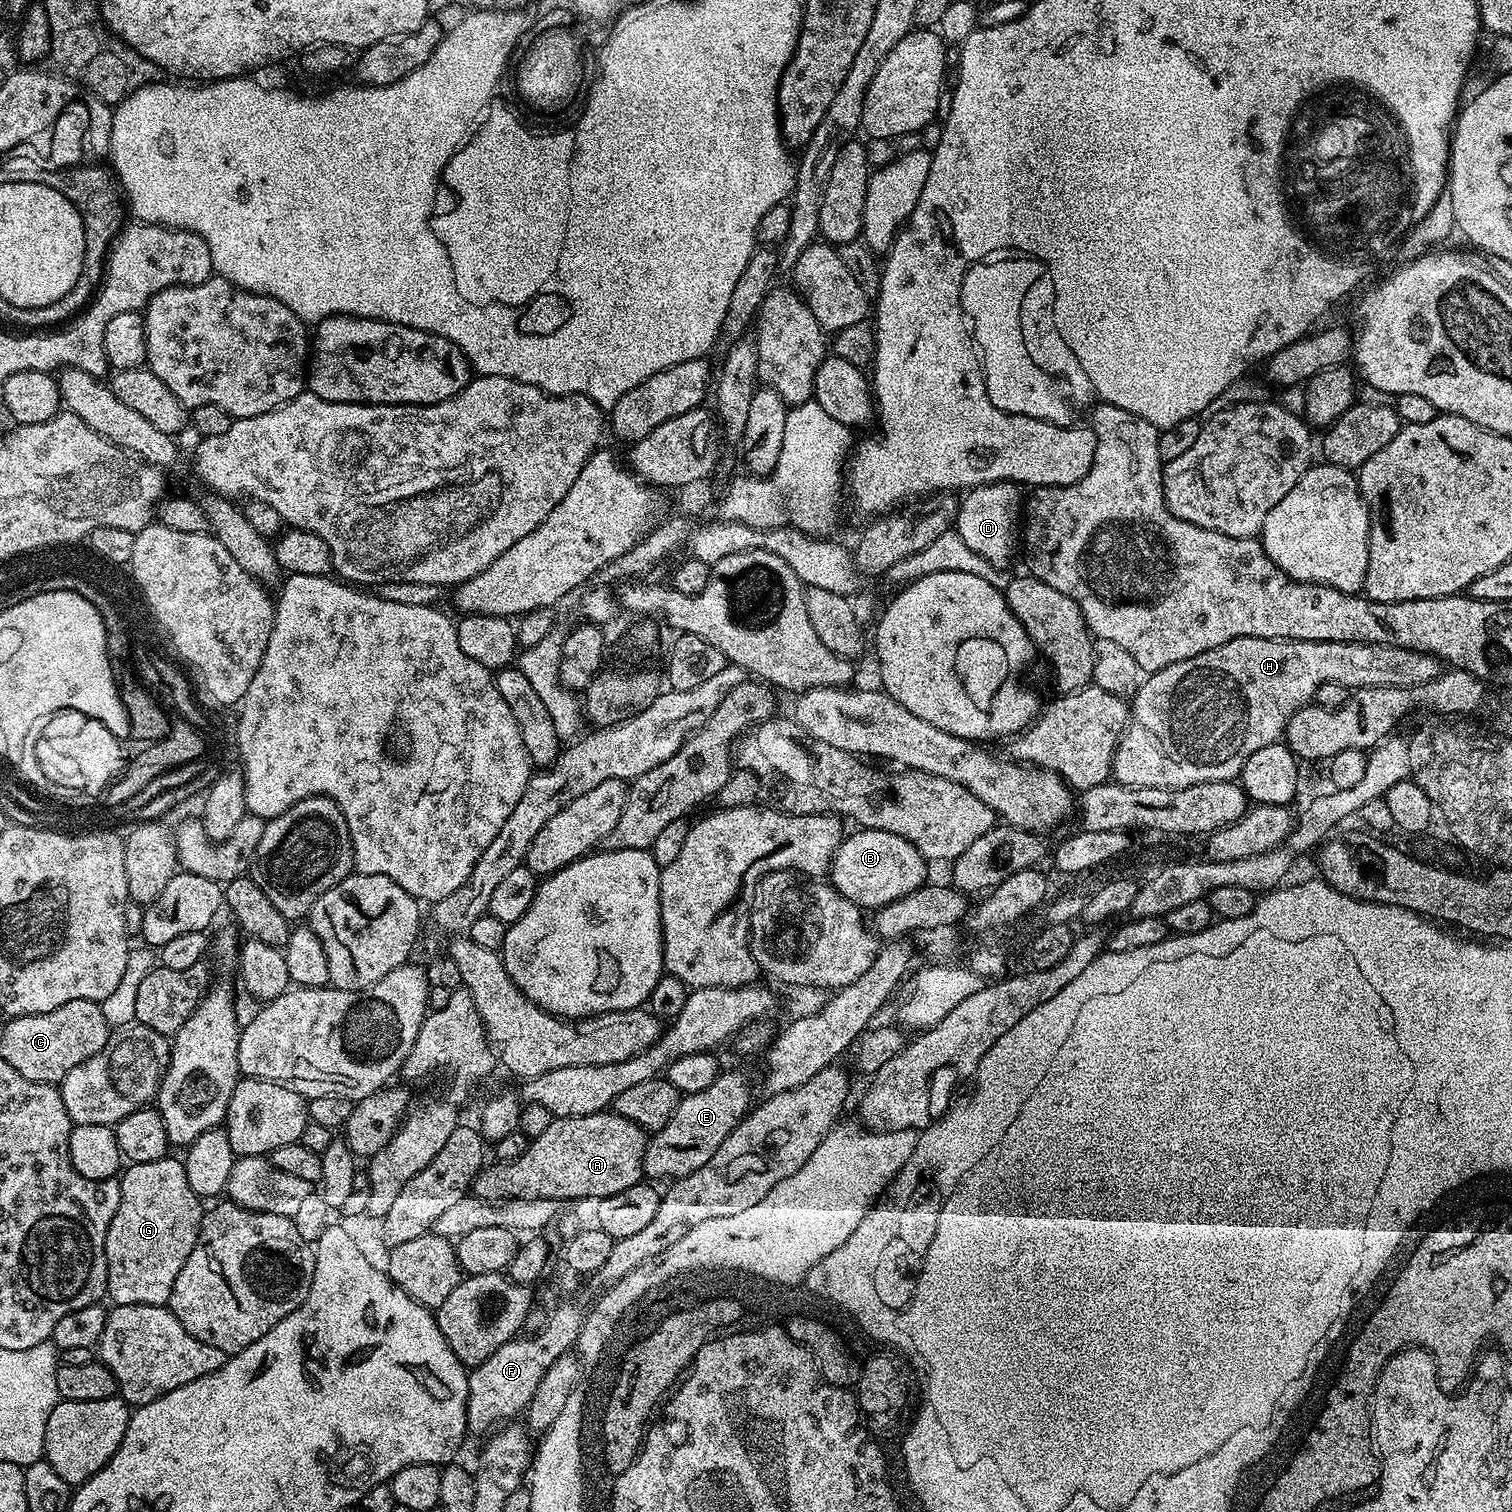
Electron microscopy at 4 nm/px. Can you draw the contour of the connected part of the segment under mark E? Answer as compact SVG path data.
M721 1071L719 1076L706 1086L706 1090L698 1090L698 1094L690 1094L681 1099L674 1110L670 1122L657 1132L651 1133L644 1151L644 1174L649 1181L664 1180L671 1182L686 1174L694 1174L698 1166L706 1166L710 1158L714 1158L714 1150L718 1150L725 1138L748 1115L753 1105L752 1088L748 1080L740 1072Z

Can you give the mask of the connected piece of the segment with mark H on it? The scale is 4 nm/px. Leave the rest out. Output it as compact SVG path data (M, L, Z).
M1253 636L1234 638L1222 646L1214 646L1214 650L1206 650L1206 654L1186 658L1186 662L1174 662L1174 666L1166 666L1162 670L1145 675L1141 679L1140 687L1136 689L1135 696L1131 697L1128 724L1120 735L1120 741L1112 759L1112 776L1115 783L1124 784L1127 788L1185 788L1191 784L1201 784L1202 782L1235 781L1240 775L1242 766L1246 766L1246 758L1250 758L1250 754L1254 754L1254 750L1262 750L1262 746L1277 743L1284 735L1284 728L1288 724L1288 719L1298 709L1315 701L1318 686L1322 686L1326 682L1338 682L1338 686L1346 686L1350 690L1373 688L1374 686L1413 688L1438 678L1441 671L1441 661L1437 660L1435 656L1418 650L1406 650L1398 646L1318 642L1317 640L1271 640L1270 638L1254 638Z

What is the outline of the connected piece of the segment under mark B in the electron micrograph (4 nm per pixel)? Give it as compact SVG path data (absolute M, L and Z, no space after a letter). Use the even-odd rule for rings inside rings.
M860 828L853 836L845 835L841 839L840 845L837 846L836 852L832 856L830 883L840 895L857 904L860 909L875 910L898 898L906 898L906 894L923 888L926 883L924 867L926 867L924 855L913 844L906 842L904 838L898 838L896 834L890 834L886 830Z

